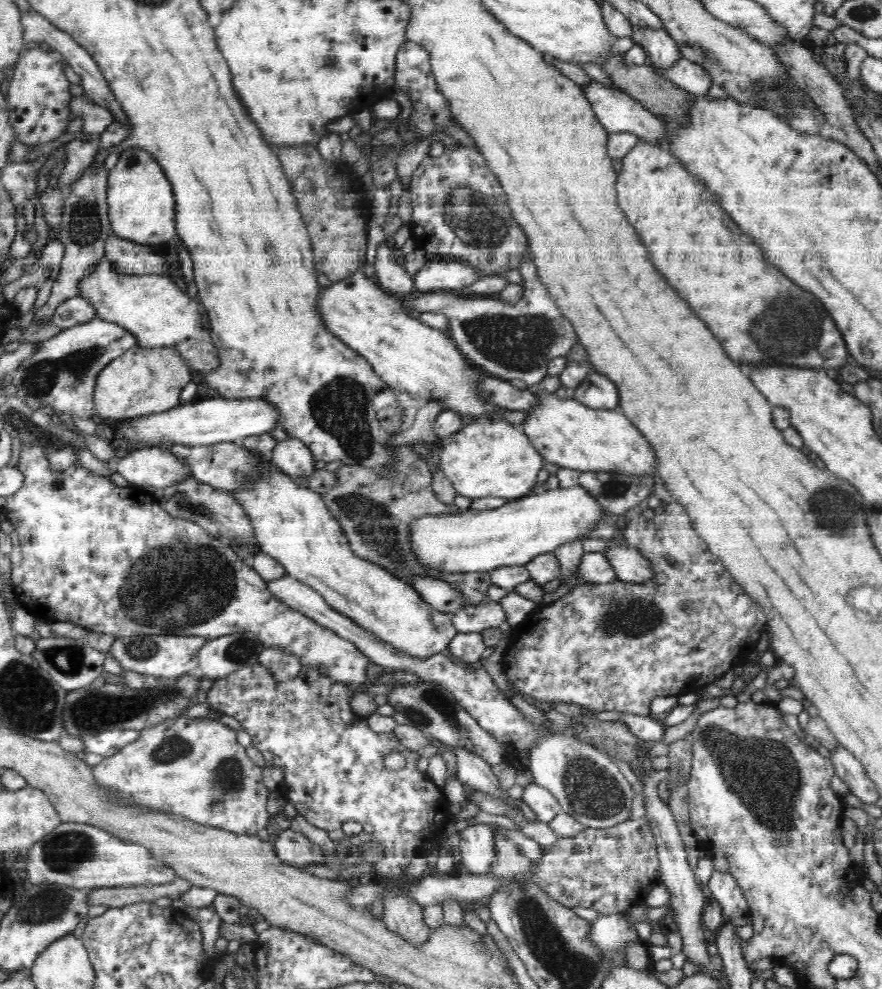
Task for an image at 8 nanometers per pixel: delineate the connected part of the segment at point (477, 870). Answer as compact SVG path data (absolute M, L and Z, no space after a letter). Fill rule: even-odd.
M469 825L461 833L459 849L464 872L468 875L486 875L495 859L495 833L491 825Z

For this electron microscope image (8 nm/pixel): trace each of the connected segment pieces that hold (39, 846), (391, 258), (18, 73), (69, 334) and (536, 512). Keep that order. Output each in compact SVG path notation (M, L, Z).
M60 823L44 839L28 848L26 878L32 885L58 883L81 888L122 887L125 884L168 884L177 874L166 863L156 861L146 847L124 841L96 826Z
M386 241L378 245L374 265L378 284L386 291L402 295L414 291L413 277L406 272L404 265L398 264L396 248L393 247L391 242Z
M39 46L21 53L10 80L7 116L16 140L22 144L28 146L46 144L50 140L60 138L66 132L73 113L71 83L64 74L66 68L68 68L68 61L60 51L46 52Z
M96 316L90 322L63 329L54 338L38 343L40 346L36 352L11 373L12 384L18 388L14 395L34 411L44 411L46 406L50 406L56 412L54 418L68 414L91 419L95 416L93 394L98 373L111 360L136 345L137 337L121 324Z
M580 486L530 492L489 511L468 509L458 514L430 515L412 524L413 551L420 565L444 572L478 572L499 566L525 565L535 556L553 552L565 542L580 539L606 516L602 505Z

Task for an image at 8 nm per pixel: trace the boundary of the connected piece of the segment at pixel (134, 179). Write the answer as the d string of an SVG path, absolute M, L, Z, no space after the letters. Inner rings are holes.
M131 146L120 154L118 164L109 170L107 202L111 234L149 247L168 242L177 234L177 202L173 185L152 154Z

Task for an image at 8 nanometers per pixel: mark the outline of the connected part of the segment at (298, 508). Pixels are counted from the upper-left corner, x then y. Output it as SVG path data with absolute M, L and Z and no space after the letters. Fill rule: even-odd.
M247 449L255 463L256 472L248 477L238 489L232 493L238 504L250 519L254 527L254 536L260 552L276 559L284 567L286 574L308 584L314 591L320 593L332 609L344 614L356 622L367 632L393 645L399 652L409 653L416 657L430 657L435 653L445 652L451 640L458 633L452 622L450 613L432 608L430 603L422 599L422 595L412 585L397 579L381 566L364 560L350 548L349 540L342 531L339 521L322 500L322 494L314 492L308 485L296 482L293 477L277 467L269 454Z

